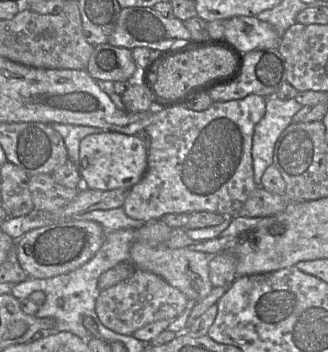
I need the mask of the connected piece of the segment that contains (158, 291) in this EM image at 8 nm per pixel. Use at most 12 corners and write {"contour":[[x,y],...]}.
{"contour":[[137,269],[100,291],[101,323],[132,335],[176,319],[187,298],[158,275]]}

